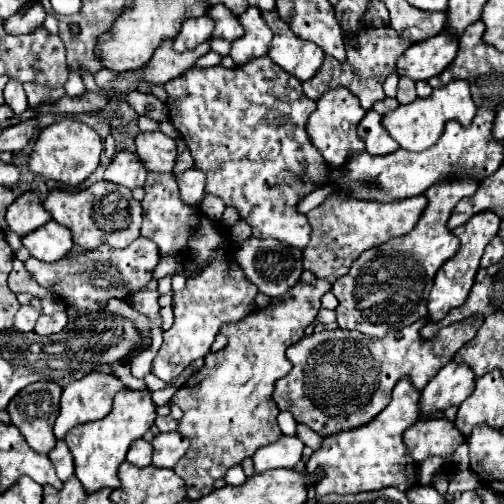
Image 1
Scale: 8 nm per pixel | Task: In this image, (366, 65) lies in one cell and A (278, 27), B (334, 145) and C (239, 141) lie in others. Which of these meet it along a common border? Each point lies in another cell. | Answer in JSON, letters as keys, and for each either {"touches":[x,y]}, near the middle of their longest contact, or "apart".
{"A":{"touches":[316,71]},"B":{"touches":[349,91]},"C":{"touches":[305,94]}}

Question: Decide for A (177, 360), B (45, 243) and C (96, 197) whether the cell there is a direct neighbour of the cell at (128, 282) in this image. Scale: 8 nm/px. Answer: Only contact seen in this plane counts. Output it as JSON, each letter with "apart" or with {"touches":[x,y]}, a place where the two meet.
{"A":{"touches":[154,242]},"B":{"touches":[56,259]},"C":{"touches":[121,247]}}

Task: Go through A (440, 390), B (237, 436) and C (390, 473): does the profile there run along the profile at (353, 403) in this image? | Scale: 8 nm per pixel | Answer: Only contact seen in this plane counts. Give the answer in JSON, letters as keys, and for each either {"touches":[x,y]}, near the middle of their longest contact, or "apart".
{"A":{"touches":[436,373]},"B":{"touches":[285,374]},"C":{"touches":[381,410]}}

